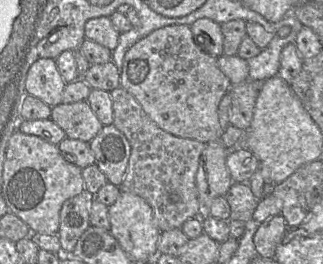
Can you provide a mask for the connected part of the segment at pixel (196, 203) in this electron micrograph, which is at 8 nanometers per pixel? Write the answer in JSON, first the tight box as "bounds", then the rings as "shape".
{"bounds":[110,87,207,232],"shape":[[[122,87],[112,90],[110,96],[113,125],[126,136],[131,147],[121,190],[136,194],[151,206],[155,223],[161,232],[181,228],[188,219],[203,216],[196,173],[207,143],[174,136],[162,130],[145,113],[136,98]]]}

